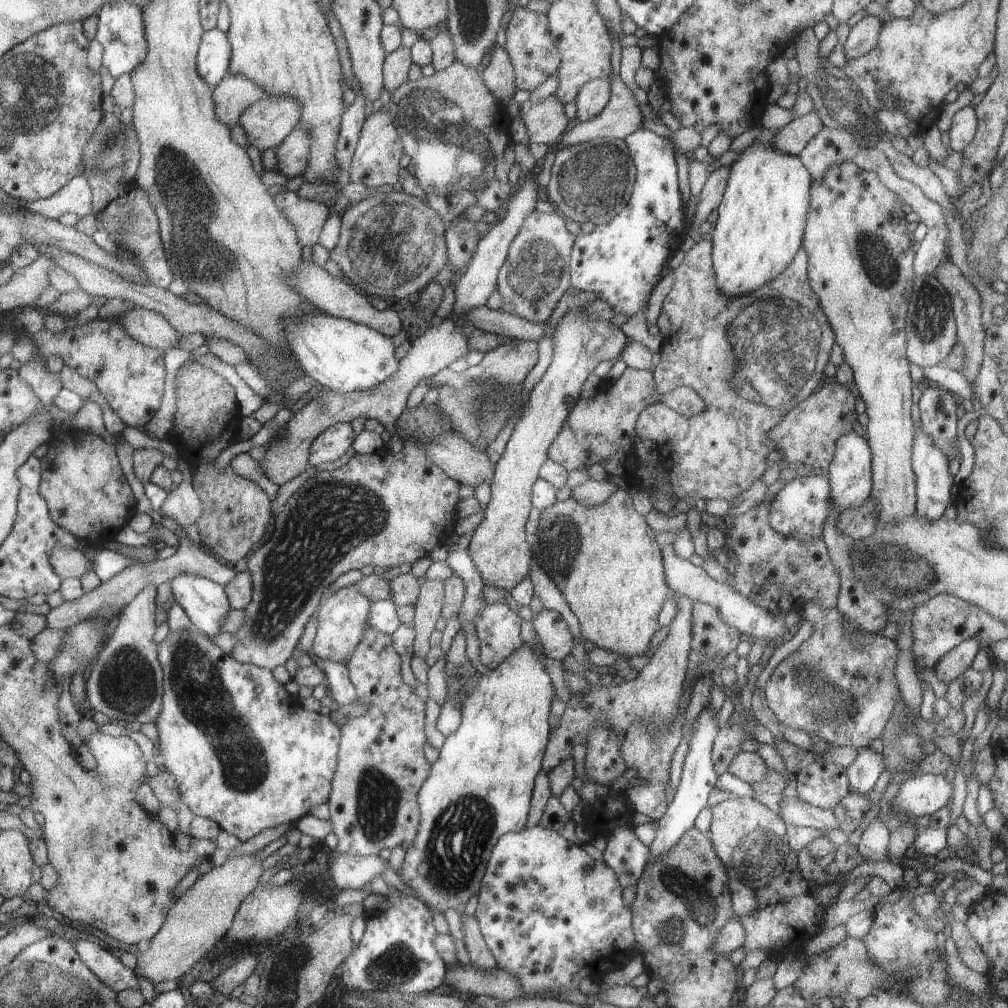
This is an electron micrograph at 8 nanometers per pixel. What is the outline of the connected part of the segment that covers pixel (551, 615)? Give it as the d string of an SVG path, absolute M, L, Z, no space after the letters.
M543 608L531 620L546 657L564 661L573 650L574 640L560 612Z

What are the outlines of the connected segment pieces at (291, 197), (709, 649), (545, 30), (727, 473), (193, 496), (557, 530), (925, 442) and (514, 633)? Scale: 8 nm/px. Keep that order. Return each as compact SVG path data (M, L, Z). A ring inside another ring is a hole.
M284 192L276 194L274 198L277 206L286 213L286 218L296 227L301 245L313 247L318 244L318 236L331 213L328 204L324 206L322 201L302 200L292 192L286 192L286 200Z
M695 601L693 650L690 653L689 677L693 679L698 664L713 660L718 654L728 654L740 642L737 628L728 626L717 607Z
M518 6L505 32L507 36L505 49L515 68L517 90L524 89L532 92L549 76L556 74L560 66L561 52L557 49L556 39L550 32L546 14Z
M704 240L695 242L694 245L688 250L685 254L684 261L678 268L673 270L675 281L672 287L672 290L665 296L663 300L663 307L661 312L665 312L669 316L670 322L670 331L667 336L662 337L661 348L659 350L661 361L654 366L653 377L654 377L654 387L656 391L661 395L665 395L666 393L670 393L676 389L676 387L688 387L694 390L696 394L700 395L700 398L705 402L705 409L702 413L695 414L694 416L687 417L675 410L672 410L668 405L663 402L658 401L654 402L647 406L642 412L640 412L640 416L638 416L638 420L636 420L636 432L638 432L638 436L642 441L646 439L656 440L657 446L654 452L654 459L662 468L662 471L666 475L666 481L668 483L669 488L672 490L672 494L679 499L686 499L690 502L701 502L708 501L712 498L720 498L722 500L733 500L739 494L748 490L756 481L760 481L764 472L768 468L766 466L766 457L772 450L776 450L777 444L773 442L772 439L769 438L770 432L780 424L783 416L791 411L799 402L804 401L810 394L816 390L816 386L820 384L820 380L822 380L822 376L824 376L824 366L828 364L828 352L830 352L830 348L832 348L832 344L834 344L834 334L832 334L832 330L828 328L828 322L826 322L826 315L821 311L821 306L819 305L816 294L814 294L811 286L809 285L809 255L804 249L799 250L794 260L789 264L789 268L786 269L780 276L777 276L773 281L770 281L768 284L765 284L761 289L755 290L750 294L732 298L730 296L726 296L724 292L719 290L716 283L716 271L713 269L713 242L710 240ZM724 328L726 328L726 332L731 332L732 337L730 337L730 342L728 342L728 338L724 336ZM734 352L738 354L738 370L743 370L743 373L746 374L746 378L752 385L752 388L757 390L759 395L761 396L761 403L755 403L754 401L748 401L743 397L740 398L734 390L732 390L732 378L734 378L734 372L736 372L736 356L734 356ZM763 366L776 366L778 370L778 376L770 377L773 375L765 374L763 370L766 370Z
M183 471L183 481L173 489L164 501L159 512L171 516L181 526L197 524L204 510L203 502L193 487L191 471Z
M621 486L610 498L595 507L586 507L574 497L556 501L541 511L538 530L533 537L534 552L539 565L564 594L570 609L580 622L581 641L589 647L598 647L624 658L650 654L658 630L662 630L662 610L666 602L675 598L666 578L666 555L657 542L658 530L650 526L650 518L638 510L634 491Z
M921 424L913 444L913 469L917 480L917 514L922 520L937 521L942 518L946 507L951 504L950 488L954 484L953 477L948 471L948 457L935 447L929 436L923 431Z
M506 603L486 605L480 614L473 624L480 641L480 660L493 669L524 644L520 637L523 620Z

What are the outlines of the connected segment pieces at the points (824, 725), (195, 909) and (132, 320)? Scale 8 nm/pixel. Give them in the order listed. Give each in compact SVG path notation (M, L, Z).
M806 602L804 606L798 611L803 620L808 620L813 626L812 635L805 641L805 645L798 650L798 652L790 654L787 658L782 660L776 669L772 672L770 680L767 681L764 692L767 698L767 704L770 710L775 714L778 724L780 726L788 726L799 731L804 731L808 734L815 734L819 739L823 739L825 743L832 746L852 746L852 748L869 747L872 740L881 738L882 733L885 732L885 726L889 722L889 718L894 713L897 698L900 697L899 686L895 675L896 655L899 651L897 642L885 637L882 634L872 634L863 631L862 629L855 629L851 627L844 618L844 613L840 612L836 607L824 608L819 602Z
M261 850L242 853L211 872L199 875L198 880L177 898L177 904L169 910L168 920L151 938L149 948L136 954L134 972L137 977L147 978L154 986L164 980L178 980L226 936L242 901L256 889L264 872L265 858L260 857Z
M136 306L118 316L116 322L138 342L155 349L177 347L181 335L161 314Z

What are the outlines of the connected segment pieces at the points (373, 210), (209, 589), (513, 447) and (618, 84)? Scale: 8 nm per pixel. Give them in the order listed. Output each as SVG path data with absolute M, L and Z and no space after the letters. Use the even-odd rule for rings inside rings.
M405 190L391 193L372 191L367 199L348 206L340 217L341 233L338 243L329 252L330 259L338 264L348 282L365 290L370 298L390 299L391 304L400 298L414 298L414 294L422 294L430 282L438 283L438 274L450 268L446 220L428 201L422 202Z
M179 574L170 581L172 594L175 596L175 604L180 605L193 622L195 630L202 630L206 636L213 638L220 634L223 626L223 618L232 609L225 588L213 580L191 574Z
M575 307L569 309L559 320L553 337L553 356L545 373L542 375L529 395L525 404L525 409L515 429L507 442L505 453L495 464L495 473L491 482L491 499L484 512L484 519L479 526L471 533L469 544L469 553L473 563L476 565L483 584L486 587L496 587L510 591L530 572L530 544L526 544L526 530L524 524L528 520L530 512L530 492L533 492L532 486L538 480L538 470L549 456L549 446L553 444L558 433L565 426L569 414L572 412L574 405L580 400L580 390L584 381L602 361L618 360L621 352L628 346L628 338L620 328L614 326L609 321L598 323L592 319L586 319L584 308Z
M612 74L611 97L604 110L589 121L576 121L565 134L556 149L568 145L577 145L597 138L622 139L638 129L642 129L642 112L630 88L620 79L619 74Z

